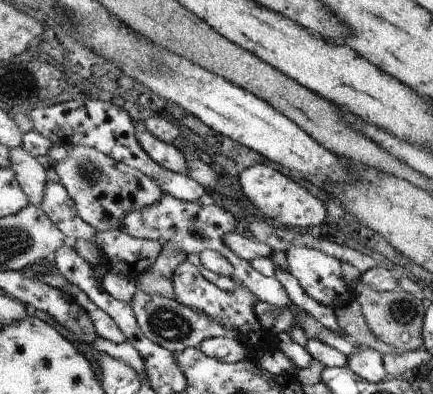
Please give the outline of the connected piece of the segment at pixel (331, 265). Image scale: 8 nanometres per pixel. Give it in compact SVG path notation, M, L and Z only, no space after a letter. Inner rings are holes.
M292 245L286 249L288 272L302 285L306 295L322 303L346 303L348 285L342 281L340 261L323 251Z

